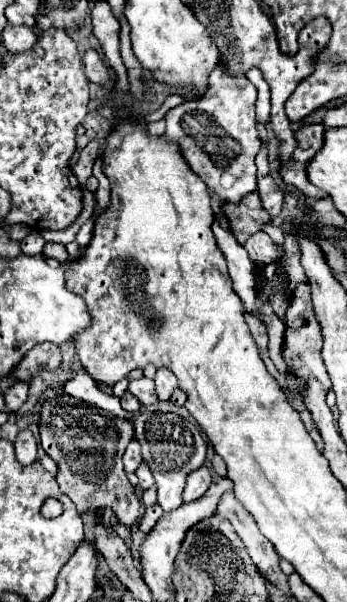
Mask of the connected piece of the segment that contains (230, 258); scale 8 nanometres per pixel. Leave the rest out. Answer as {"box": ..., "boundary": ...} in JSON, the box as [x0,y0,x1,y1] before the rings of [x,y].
{"box":[213,219,255,313],"boundary":[[[215,219],[213,223],[213,235],[217,239],[219,249],[223,251],[227,259],[229,275],[233,279],[233,289],[241,297],[245,311],[253,313],[253,305],[255,305],[255,271],[253,271],[255,265],[253,261],[249,259],[247,251],[237,243],[237,239],[221,227],[219,219]]]}

